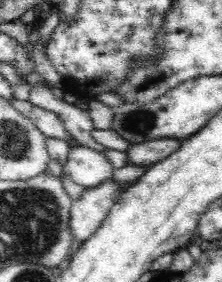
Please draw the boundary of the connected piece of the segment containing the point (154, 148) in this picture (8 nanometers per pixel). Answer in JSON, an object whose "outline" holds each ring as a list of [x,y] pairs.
{"outline":[[[154,138],[127,148],[128,162],[134,166],[151,166],[180,148],[180,138]]]}

